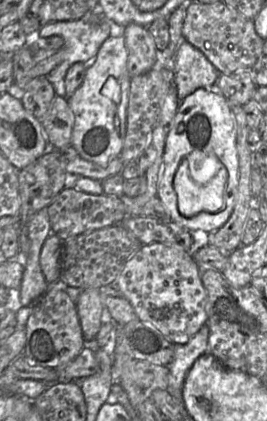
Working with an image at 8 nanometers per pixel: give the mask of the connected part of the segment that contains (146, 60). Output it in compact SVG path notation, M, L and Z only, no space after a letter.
M131 23L124 27L123 36L128 51L130 76L147 73L157 60L157 47L147 27Z

